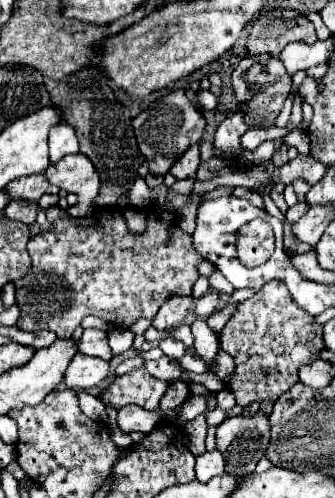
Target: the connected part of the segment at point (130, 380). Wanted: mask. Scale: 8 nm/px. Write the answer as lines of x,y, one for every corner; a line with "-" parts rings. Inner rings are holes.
140,367
122,377
114,377
110,387
102,391
100,399
116,411
122,409
124,405
140,405
152,411
160,403
164,389
166,389
164,381
150,377
146,367

